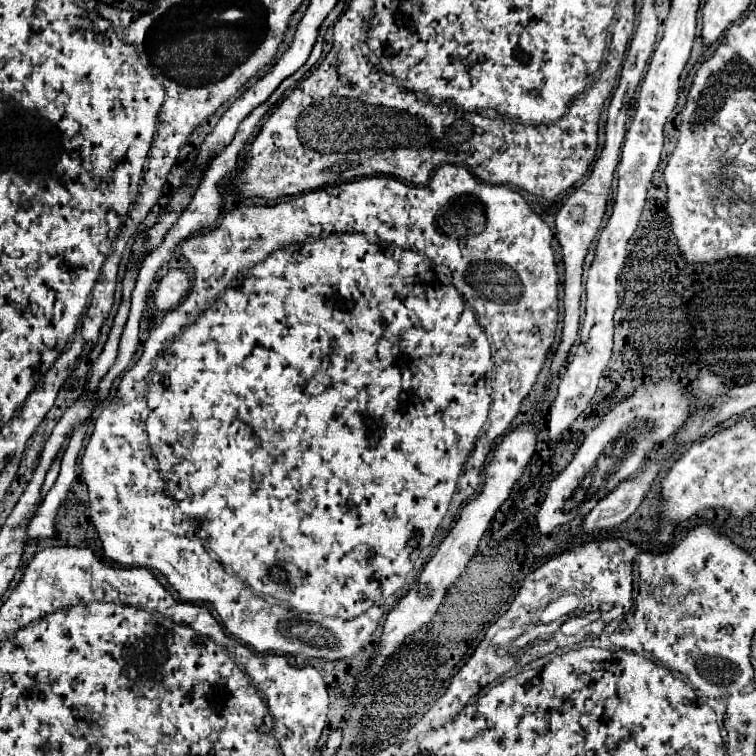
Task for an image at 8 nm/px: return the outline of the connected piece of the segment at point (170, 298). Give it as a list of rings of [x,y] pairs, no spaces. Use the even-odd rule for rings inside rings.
[[[169,270],[163,280],[153,290],[153,300],[157,310],[171,310],[175,308],[189,292],[191,278],[183,270]]]

